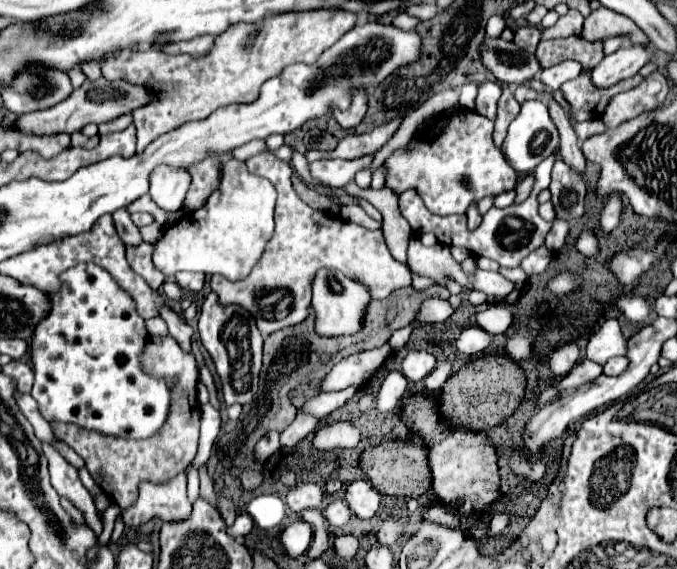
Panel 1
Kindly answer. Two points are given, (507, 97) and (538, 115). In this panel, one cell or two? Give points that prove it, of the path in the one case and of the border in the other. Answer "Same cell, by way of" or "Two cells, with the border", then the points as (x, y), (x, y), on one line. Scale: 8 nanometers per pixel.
Two cells, with the border (500, 149), (504, 143), (504, 138), (506, 138), (508, 126), (519, 114), (521, 105)

